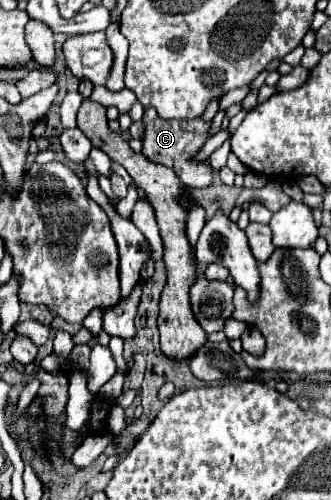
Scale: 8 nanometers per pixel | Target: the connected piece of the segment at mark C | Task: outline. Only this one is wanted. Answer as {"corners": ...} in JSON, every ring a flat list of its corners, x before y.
{"corners":[[152,107,144,109,144,137,142,137,142,153,160,165,170,167,182,183,190,183,192,187,210,187,212,185,212,167,208,161,194,161,196,153,204,147,210,135,212,121,198,119,160,119]]}

